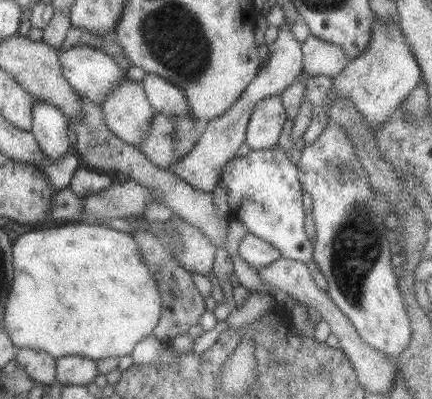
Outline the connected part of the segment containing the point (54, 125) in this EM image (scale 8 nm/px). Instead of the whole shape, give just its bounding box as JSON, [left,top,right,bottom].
[28,101,73,161]

